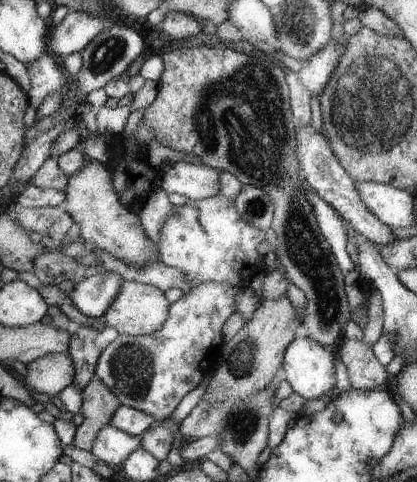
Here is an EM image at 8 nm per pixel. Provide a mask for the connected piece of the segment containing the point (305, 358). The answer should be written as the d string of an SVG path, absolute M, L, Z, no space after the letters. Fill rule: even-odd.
M295 338L286 350L284 374L296 394L304 400L335 394L336 356L330 348L305 338Z

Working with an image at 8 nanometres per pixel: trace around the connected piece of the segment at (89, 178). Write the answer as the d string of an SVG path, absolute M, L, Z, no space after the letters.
M89 160L88 164L76 174L68 178L66 186L66 200L63 203L74 223L81 227L81 238L89 248L104 250L118 260L134 268L148 268L150 264L160 262L159 248L147 236L142 227L138 214L130 212L119 202L113 186L113 180L107 166L96 160Z

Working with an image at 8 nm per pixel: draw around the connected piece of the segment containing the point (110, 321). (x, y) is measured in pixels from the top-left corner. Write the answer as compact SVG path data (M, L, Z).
M124 278L118 298L114 298L110 310L106 310L104 320L108 327L112 327L120 334L138 337L140 335L154 334L162 328L162 324L169 318L170 303L165 298L164 291L150 284L141 284Z

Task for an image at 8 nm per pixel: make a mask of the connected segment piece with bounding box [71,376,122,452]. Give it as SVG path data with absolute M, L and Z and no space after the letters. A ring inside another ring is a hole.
M92 376L89 384L83 388L82 398L81 413L84 416L84 422L77 428L71 446L74 449L89 452L96 440L98 430L110 425L113 415L122 405L116 394L96 376Z

